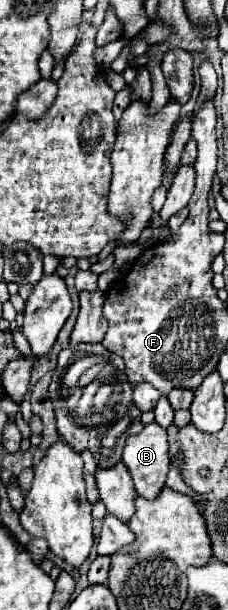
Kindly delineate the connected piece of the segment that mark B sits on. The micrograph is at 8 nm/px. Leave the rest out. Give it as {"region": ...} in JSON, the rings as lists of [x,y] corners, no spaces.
{"region":[[[156,422],[144,426],[144,430],[136,436],[130,436],[124,446],[124,466],[128,468],[132,482],[136,486],[138,496],[146,500],[154,500],[160,490],[166,486],[166,476],[168,476],[168,466],[170,466],[170,456],[168,456],[168,438],[166,430],[158,426]]]}

